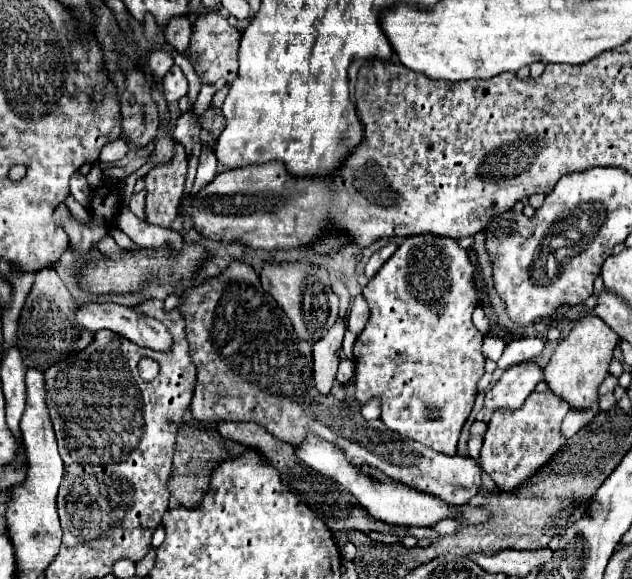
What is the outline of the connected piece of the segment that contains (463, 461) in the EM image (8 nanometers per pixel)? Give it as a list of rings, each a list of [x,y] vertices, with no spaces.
[[[232,262],[222,274],[206,278],[200,286],[190,288],[184,296],[180,312],[186,320],[186,336],[192,360],[198,368],[198,382],[192,398],[194,422],[256,422],[276,438],[296,446],[302,434],[314,432],[328,442],[340,444],[350,462],[368,464],[382,470],[386,476],[396,478],[408,486],[416,486],[428,494],[436,494],[452,504],[464,504],[482,490],[482,468],[478,460],[468,456],[444,456],[410,438],[394,434],[380,420],[364,420],[360,410],[348,412],[346,402],[336,400],[332,394],[320,394],[312,386],[312,342],[298,338],[292,322],[280,310],[276,300],[262,288],[256,270],[244,262]]]

